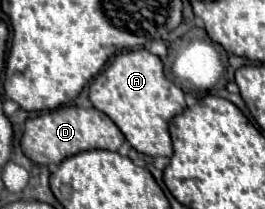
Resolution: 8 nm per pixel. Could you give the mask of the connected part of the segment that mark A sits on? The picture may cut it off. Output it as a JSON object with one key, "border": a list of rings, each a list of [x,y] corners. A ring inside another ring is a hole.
{"border":[[[146,49],[124,51],[90,83],[92,105],[106,113],[124,133],[126,141],[140,153],[150,157],[172,157],[172,139],[168,123],[174,115],[186,109],[184,91],[164,75],[160,57]]]}

